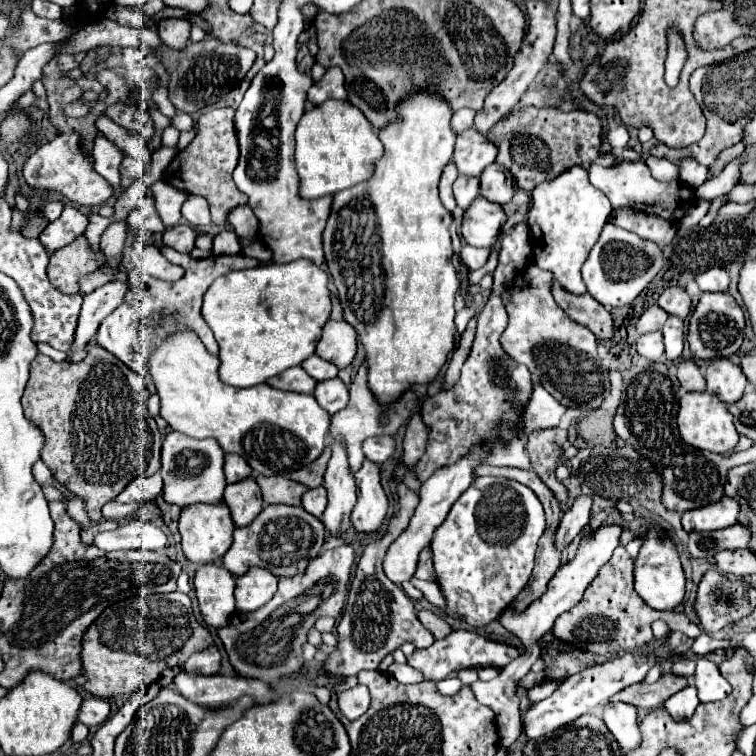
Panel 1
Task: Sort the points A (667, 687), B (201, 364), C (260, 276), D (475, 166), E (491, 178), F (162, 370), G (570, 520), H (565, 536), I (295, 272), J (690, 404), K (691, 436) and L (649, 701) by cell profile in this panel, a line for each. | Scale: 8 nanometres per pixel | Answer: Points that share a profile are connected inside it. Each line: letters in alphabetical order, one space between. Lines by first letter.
A L
B F
C I
D
E
G H
J K

